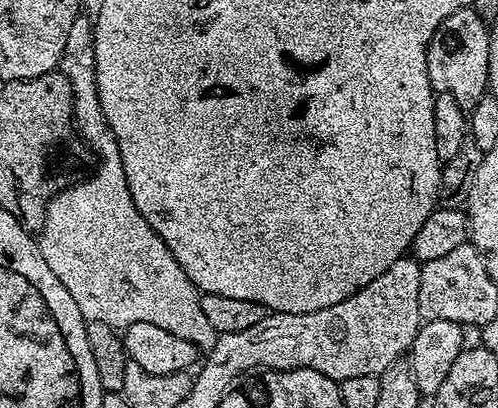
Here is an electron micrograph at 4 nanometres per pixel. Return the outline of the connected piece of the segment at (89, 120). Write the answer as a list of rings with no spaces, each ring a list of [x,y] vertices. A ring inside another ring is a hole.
[[[79,17],[76,21],[72,21],[68,41],[64,41],[60,70],[72,85],[74,126],[77,134],[85,140],[89,150],[91,147],[98,154],[98,168],[95,169],[94,175],[88,176],[83,183],[75,182],[73,185],[67,185],[46,207],[46,219],[42,222],[37,245],[42,251],[44,261],[48,261],[48,269],[52,269],[52,273],[60,277],[64,289],[72,293],[72,301],[76,301],[80,313],[87,321],[91,319],[104,321],[115,329],[136,325],[136,321],[148,321],[151,325],[160,325],[160,329],[168,329],[168,333],[176,333],[176,337],[182,337],[184,341],[192,341],[192,345],[196,348],[209,349],[214,343],[216,332],[204,317],[204,309],[200,309],[202,295],[188,277],[188,273],[180,269],[168,245],[160,241],[152,225],[144,221],[140,209],[136,209],[132,201],[132,193],[124,177],[124,161],[120,161],[120,149],[116,145],[116,137],[108,125],[108,117],[104,117],[104,109],[100,109],[100,97],[96,89],[94,25],[89,18]]]

